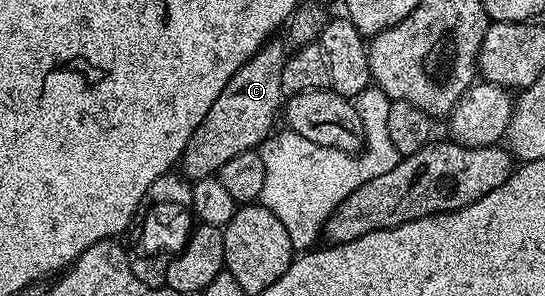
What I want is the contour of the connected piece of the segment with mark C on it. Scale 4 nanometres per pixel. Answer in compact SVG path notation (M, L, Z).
M277 42L264 43L237 70L235 77L227 81L223 93L215 97L215 105L207 109L207 117L201 119L199 129L191 133L191 141L187 141L179 160L186 180L217 175L221 167L231 161L231 157L260 148L261 142L269 138L274 130L273 122L279 119L283 111L283 65L287 58L287 47L284 42Z

